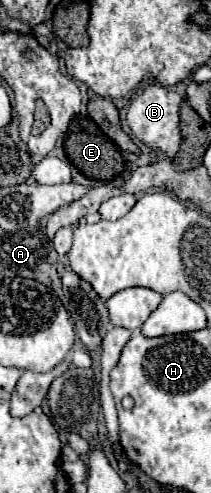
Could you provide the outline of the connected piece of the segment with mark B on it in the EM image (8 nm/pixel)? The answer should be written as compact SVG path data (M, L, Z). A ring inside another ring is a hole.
M147 86L139 96L133 98L129 104L127 112L127 124L133 130L133 134L145 142L147 146L163 150L169 158L173 158L179 150L181 144L181 134L179 134L179 104L181 96L165 86Z

